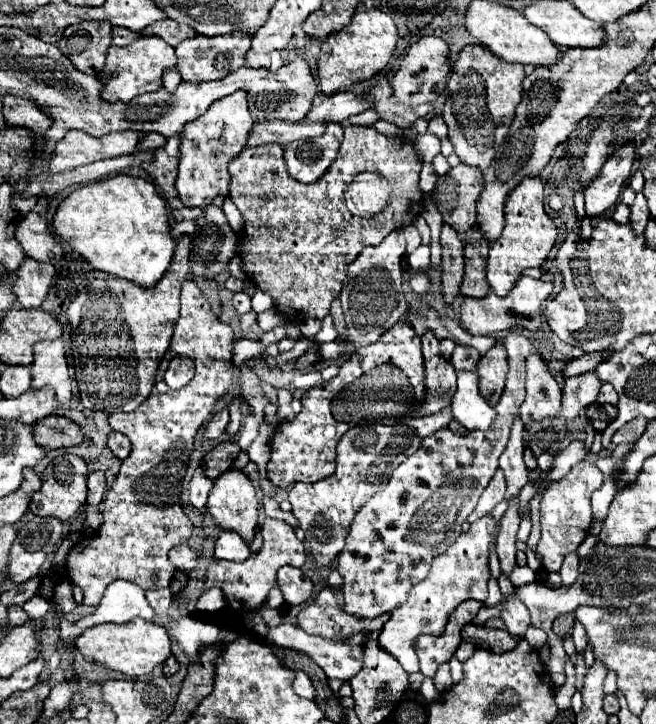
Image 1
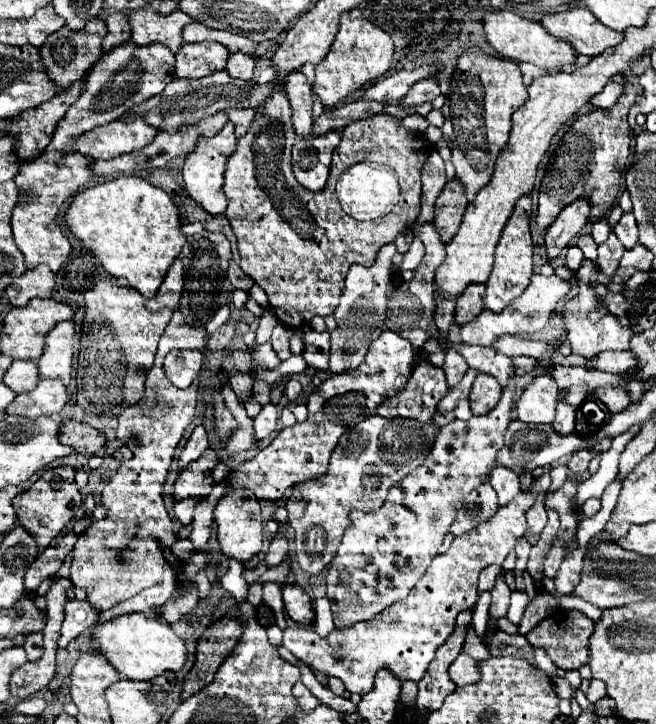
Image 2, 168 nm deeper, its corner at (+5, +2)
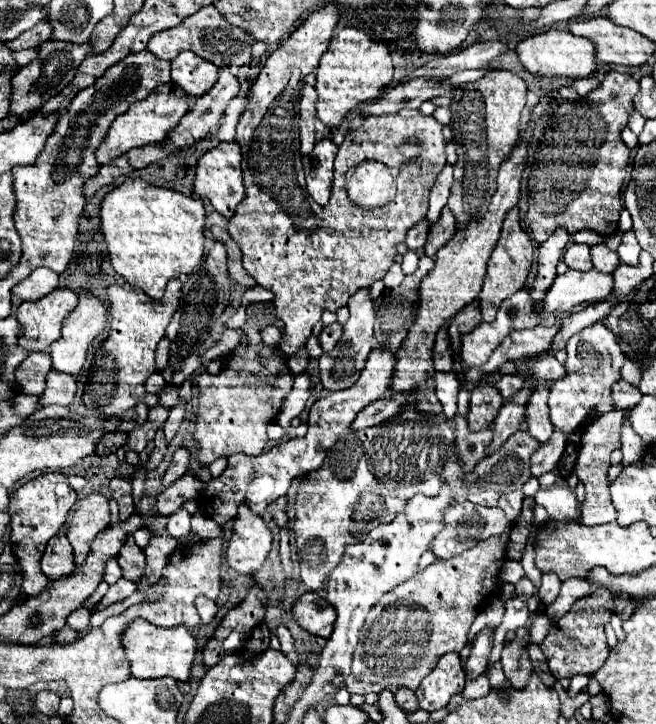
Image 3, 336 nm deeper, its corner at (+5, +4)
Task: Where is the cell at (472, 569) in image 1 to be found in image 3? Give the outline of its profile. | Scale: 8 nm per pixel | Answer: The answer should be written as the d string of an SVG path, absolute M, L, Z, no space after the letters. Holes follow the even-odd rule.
M510 522L502 534L490 536L478 542L474 548L450 560L436 560L420 574L392 590L390 596L384 594L380 602L418 602L416 606L374 606L368 614L362 630L360 642L354 652L352 672L346 680L350 694L370 694L388 688L396 692L406 686L416 690L424 676L428 676L438 658L446 652L460 652L466 644L468 630L476 618L476 608L484 604L484 598L496 590L498 570L504 564L506 546L516 522Z

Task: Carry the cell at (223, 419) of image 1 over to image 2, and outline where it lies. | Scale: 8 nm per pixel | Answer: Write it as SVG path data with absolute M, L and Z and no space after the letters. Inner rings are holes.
M196 426L194 432L192 432L192 436L190 436L190 440L186 442L180 458L178 458L178 470L184 470L190 462L198 460L204 454L206 448L208 448L206 430L204 430L204 426Z

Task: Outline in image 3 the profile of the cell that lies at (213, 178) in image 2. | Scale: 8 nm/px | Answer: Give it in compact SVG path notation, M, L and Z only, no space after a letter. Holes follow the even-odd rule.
M220 142L216 148L208 150L196 164L196 176L194 176L194 192L214 206L216 212L230 218L238 206L238 202L244 198L244 186L242 186L242 170L240 170L240 146L234 142Z

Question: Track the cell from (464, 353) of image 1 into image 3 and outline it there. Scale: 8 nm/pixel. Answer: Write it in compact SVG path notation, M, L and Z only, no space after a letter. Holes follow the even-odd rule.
M454 370L436 372L436 396L442 404L446 418L452 418L456 414L458 392L460 392L460 382L458 382L458 374Z

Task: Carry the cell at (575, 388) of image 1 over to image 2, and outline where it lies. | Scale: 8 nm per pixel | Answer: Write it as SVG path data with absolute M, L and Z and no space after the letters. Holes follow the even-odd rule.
M558 404L556 420L554 420L552 428L556 428L556 432L560 432L560 436L568 436L574 432L574 418L576 418L576 408L572 408L568 404Z

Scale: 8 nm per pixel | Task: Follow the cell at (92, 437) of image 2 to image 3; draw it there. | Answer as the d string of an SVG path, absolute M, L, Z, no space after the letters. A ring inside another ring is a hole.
M110 432L110 434L104 434L100 438L100 442L96 444L96 450L94 454L96 456L106 456L110 452L116 452L120 446L124 446L128 440L128 434L122 434L122 432Z

